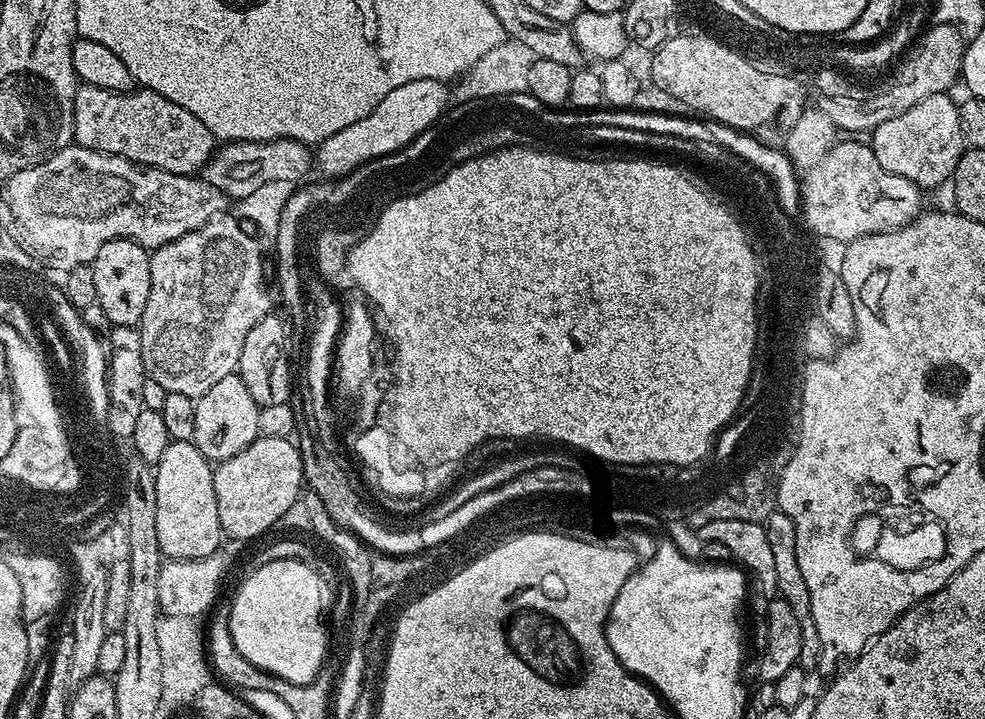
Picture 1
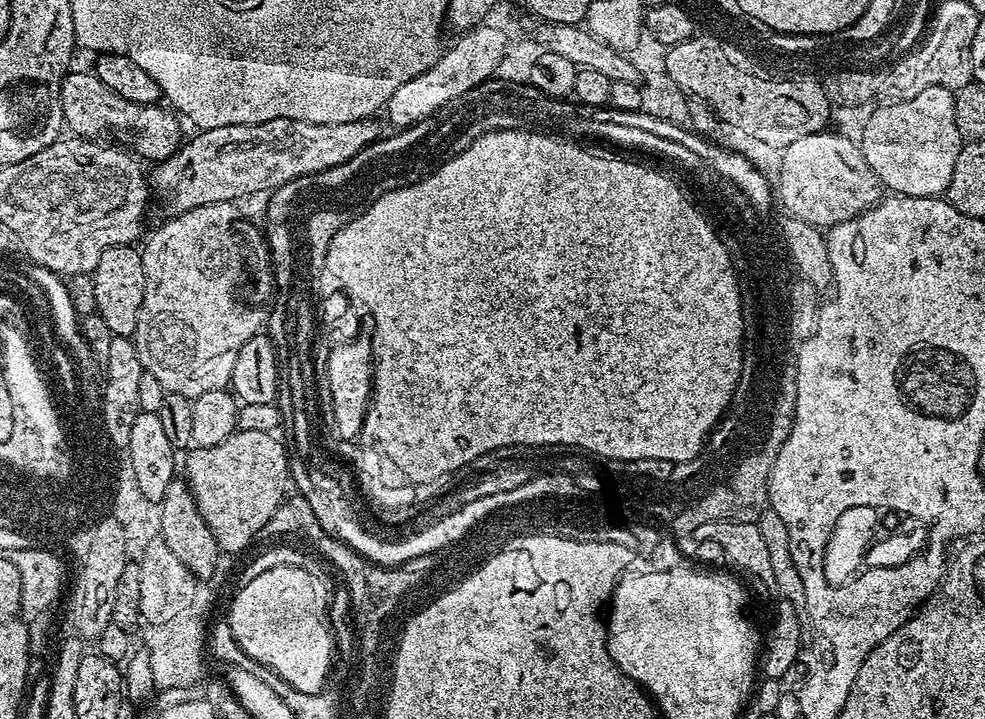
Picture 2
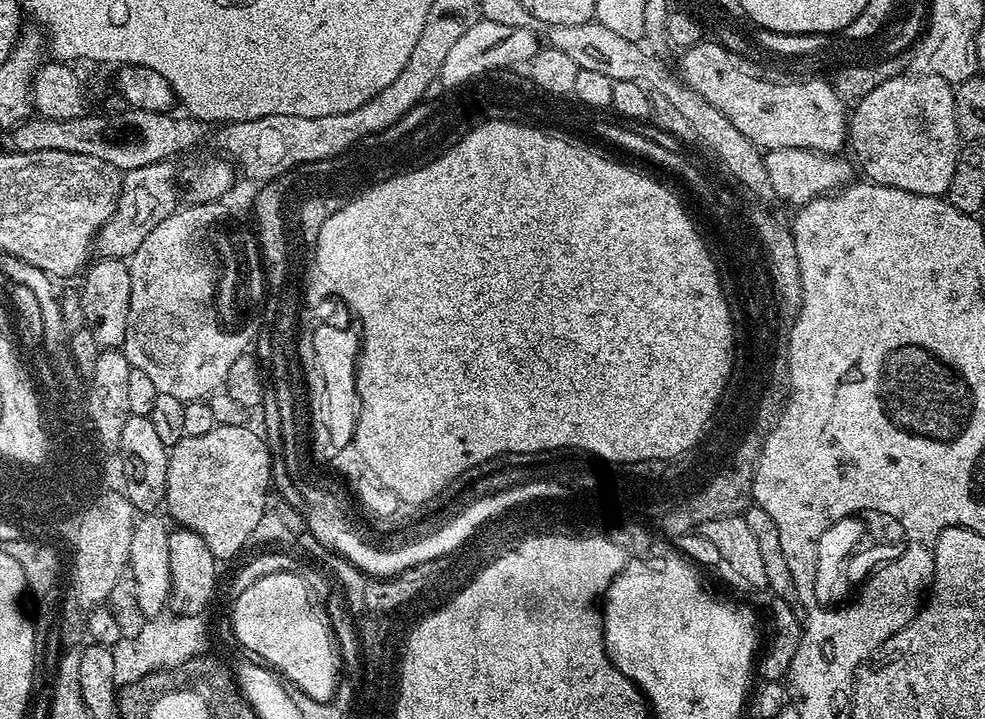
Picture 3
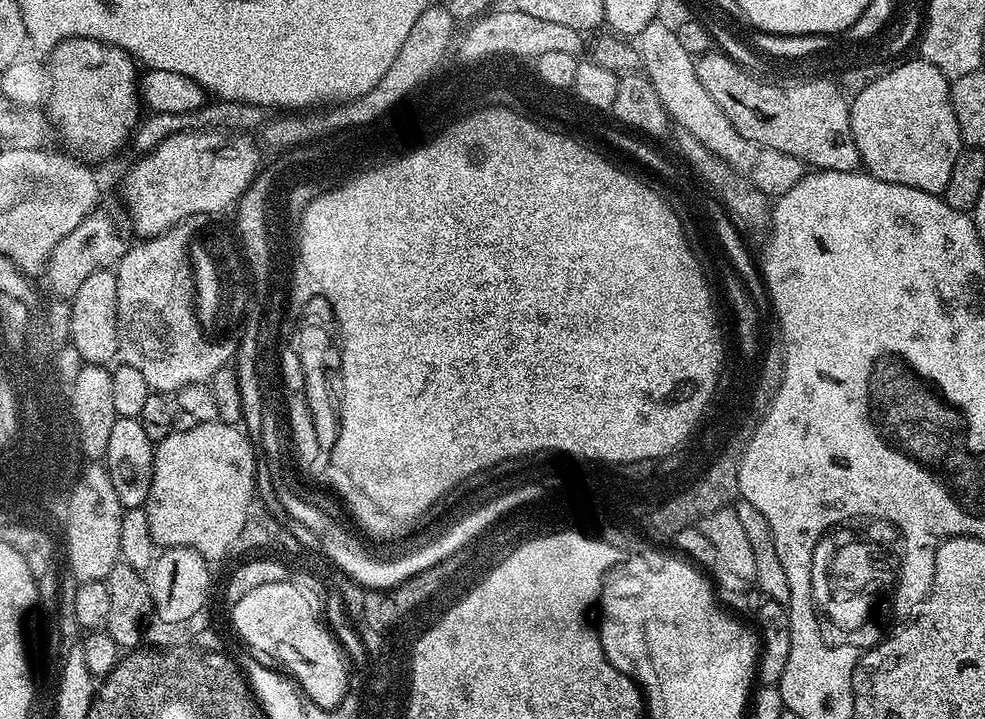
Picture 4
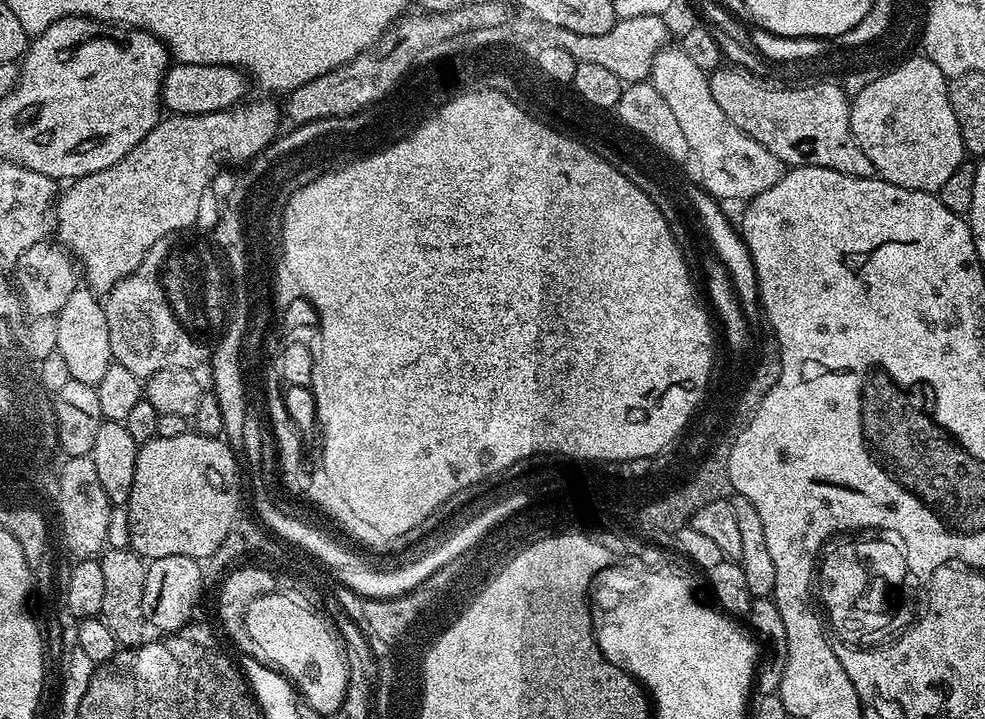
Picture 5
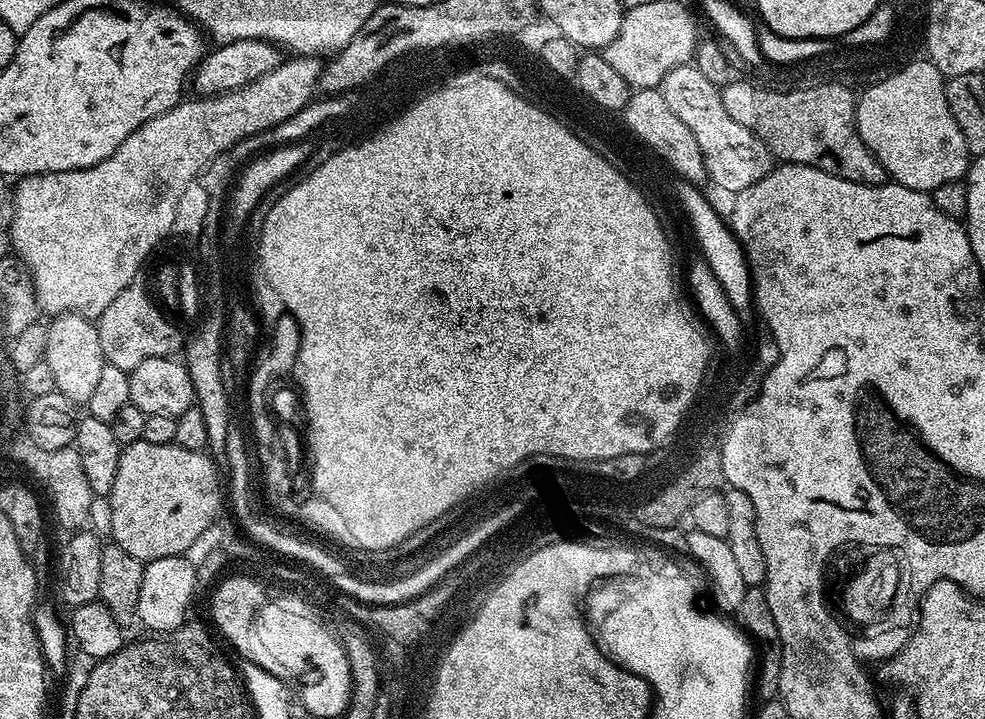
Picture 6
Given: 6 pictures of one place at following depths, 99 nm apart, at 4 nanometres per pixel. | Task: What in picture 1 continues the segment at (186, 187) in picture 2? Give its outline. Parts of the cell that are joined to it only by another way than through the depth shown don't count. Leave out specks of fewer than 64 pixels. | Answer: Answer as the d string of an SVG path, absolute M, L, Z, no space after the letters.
M234 140L215 149L202 169L202 179L204 183L222 190L233 201L240 202L244 196L254 193L258 186L263 186L266 182L283 181L295 185L313 168L313 149L300 140Z

